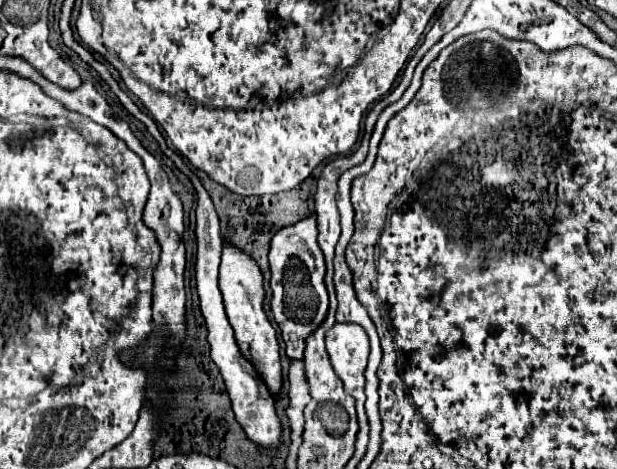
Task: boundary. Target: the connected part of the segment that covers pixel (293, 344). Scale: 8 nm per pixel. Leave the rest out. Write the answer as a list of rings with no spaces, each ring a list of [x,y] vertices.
[[[314,214],[306,216],[306,220],[298,220],[298,224],[280,228],[280,232],[274,234],[272,244],[270,244],[270,270],[272,270],[270,286],[272,286],[272,294],[274,294],[272,296],[272,314],[274,314],[276,324],[282,330],[282,338],[286,342],[286,354],[288,354],[288,358],[302,360],[306,336],[318,328],[318,324],[326,318],[326,312],[328,312],[328,292],[324,286],[326,266],[324,266],[324,254],[316,242],[316,216]]]

